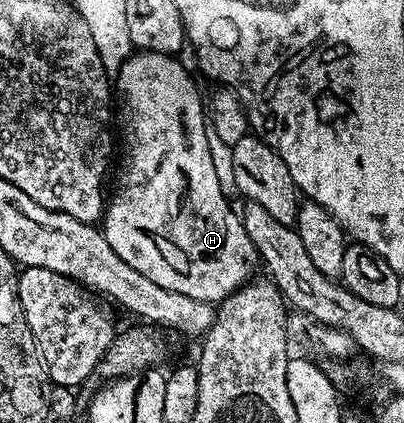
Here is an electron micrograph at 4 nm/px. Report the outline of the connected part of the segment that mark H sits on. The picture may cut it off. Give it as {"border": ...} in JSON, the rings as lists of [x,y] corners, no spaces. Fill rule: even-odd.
{"border":[[[137,51],[119,69],[118,116],[119,119],[120,116],[124,119],[124,125],[120,128],[121,134],[124,135],[124,161],[120,164],[120,181],[117,182],[112,196],[110,192],[110,199],[104,209],[102,231],[106,242],[110,242],[110,246],[114,246],[114,254],[118,254],[118,258],[122,258],[122,262],[130,262],[130,266],[134,266],[134,270],[138,270],[138,274],[146,274],[146,278],[158,282],[158,286],[166,286],[166,290],[174,290],[178,294],[186,294],[190,298],[219,302],[248,283],[253,275],[252,267],[257,267],[258,257],[256,247],[250,242],[237,209],[232,209],[230,200],[222,194],[217,173],[214,171],[213,159],[210,158],[210,148],[207,146],[207,132],[210,128],[206,123],[206,104],[203,99],[200,101],[200,92],[196,89],[195,82],[188,77],[187,70],[179,64],[178,60],[171,55],[162,53]]]}

